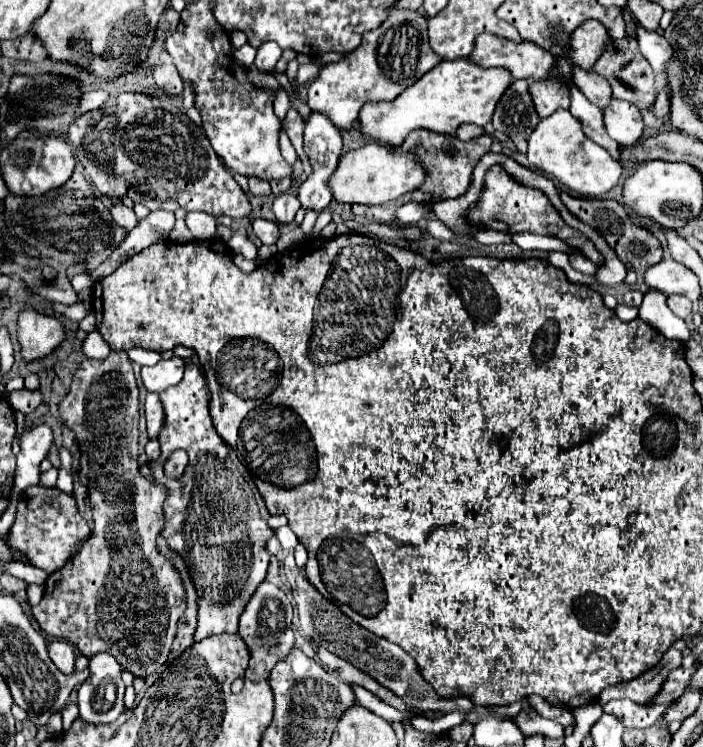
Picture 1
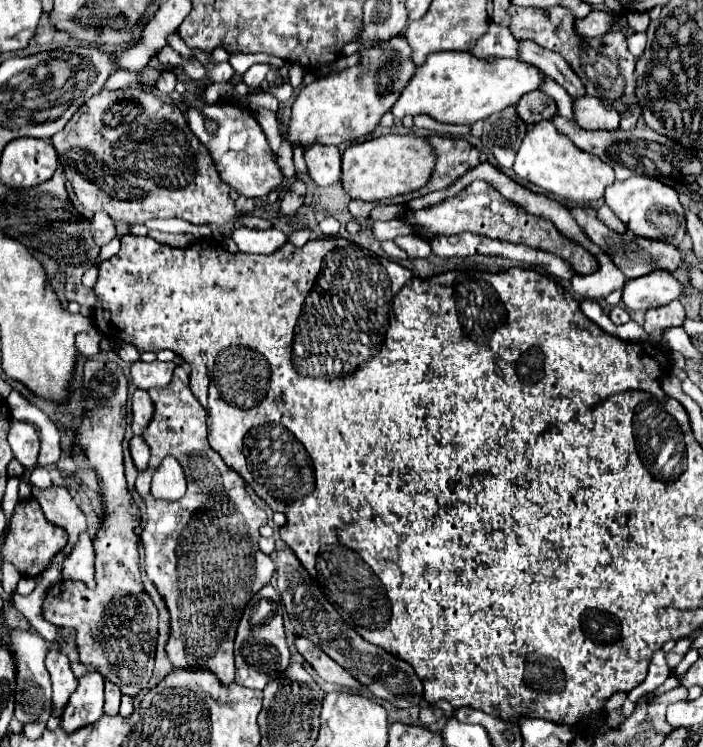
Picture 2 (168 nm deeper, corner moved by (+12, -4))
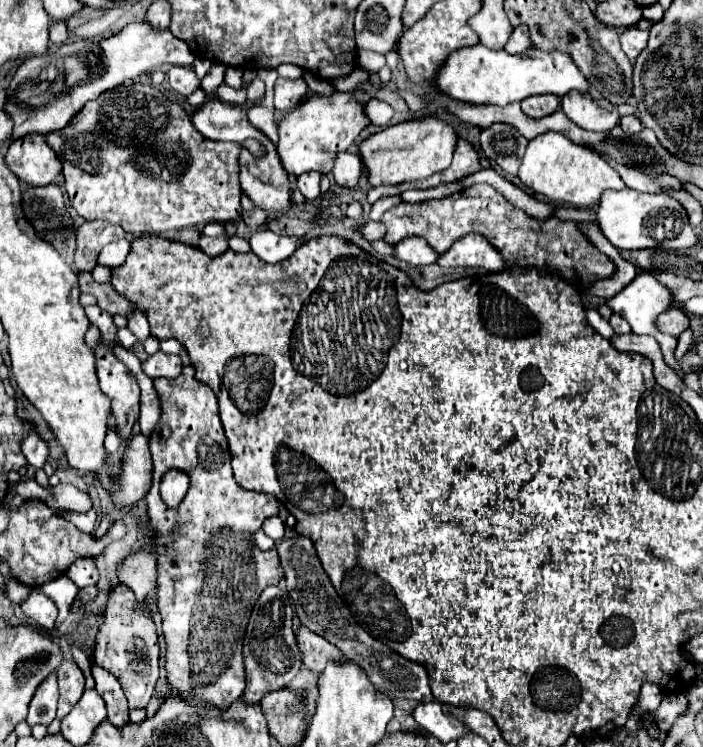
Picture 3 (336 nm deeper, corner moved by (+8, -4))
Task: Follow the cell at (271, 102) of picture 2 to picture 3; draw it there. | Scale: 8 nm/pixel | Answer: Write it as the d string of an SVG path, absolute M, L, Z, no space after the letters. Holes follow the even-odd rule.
M278 77L274 89L276 89L274 105L276 105L276 109L280 109L280 111L290 111L290 109L294 109L296 105L300 105L302 97L308 93L308 85L306 85L304 79L294 79L294 81L290 81L290 79Z

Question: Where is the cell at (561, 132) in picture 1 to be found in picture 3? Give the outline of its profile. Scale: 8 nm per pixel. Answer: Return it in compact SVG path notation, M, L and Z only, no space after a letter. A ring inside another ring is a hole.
M548 131L528 143L518 177L534 193L540 193L556 203L570 203L574 207L596 205L606 189L626 187L618 171L612 169L598 153L590 151L588 147L572 143L570 139L566 139L556 131Z

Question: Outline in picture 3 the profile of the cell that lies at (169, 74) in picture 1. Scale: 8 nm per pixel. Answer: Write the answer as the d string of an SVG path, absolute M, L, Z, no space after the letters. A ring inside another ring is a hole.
M170 67L168 81L170 81L170 87L180 95L190 95L200 87L200 79L190 67Z

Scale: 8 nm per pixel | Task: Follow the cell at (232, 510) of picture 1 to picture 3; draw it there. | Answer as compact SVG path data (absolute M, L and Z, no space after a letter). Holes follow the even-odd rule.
M188 365L176 379L156 379L154 389L162 403L162 415L150 435L150 451L154 461L154 479L146 495L148 523L154 529L156 545L156 595L162 615L162 629L166 637L166 673L174 689L188 699L210 701L226 709L244 693L244 663L242 639L252 607L268 585L278 585L284 577L276 551L262 551L252 541L262 523L278 513L278 499L274 495L248 491L234 481L230 467L230 453L218 417L218 401L208 385L194 379L194 367ZM168 469L182 469L190 477L190 489L180 507L170 509L158 493L160 477Z

